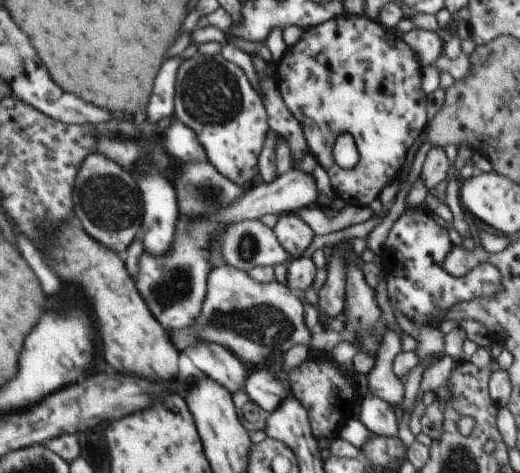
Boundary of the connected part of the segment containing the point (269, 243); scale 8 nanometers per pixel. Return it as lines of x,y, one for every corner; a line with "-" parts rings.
244,220
241,222
231,223
227,225
227,230
223,231
223,237
219,239
222,246
219,247
222,261
226,262
236,269
249,272
256,266
272,266
279,263
290,263
293,256
291,256
280,245
274,230
268,227
260,220

